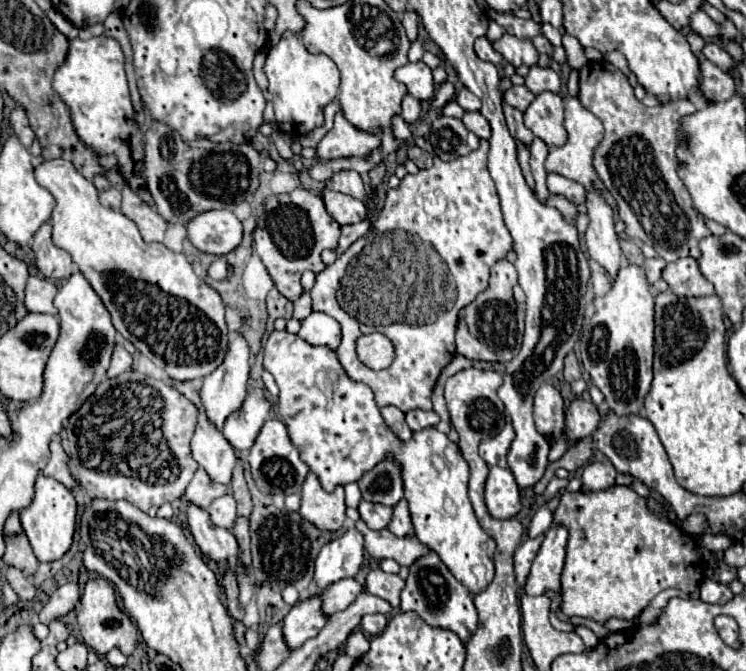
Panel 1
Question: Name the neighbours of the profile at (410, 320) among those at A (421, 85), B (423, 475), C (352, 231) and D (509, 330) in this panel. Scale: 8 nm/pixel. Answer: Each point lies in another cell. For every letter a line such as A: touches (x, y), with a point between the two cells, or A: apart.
A: apart
B: touches (356, 380)
C: touches (354, 242)
D: touches (471, 302)

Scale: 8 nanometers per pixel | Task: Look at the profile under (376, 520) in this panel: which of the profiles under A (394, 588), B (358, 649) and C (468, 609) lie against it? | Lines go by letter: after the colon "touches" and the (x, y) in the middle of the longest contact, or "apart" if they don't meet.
A: apart
B: apart
C: apart

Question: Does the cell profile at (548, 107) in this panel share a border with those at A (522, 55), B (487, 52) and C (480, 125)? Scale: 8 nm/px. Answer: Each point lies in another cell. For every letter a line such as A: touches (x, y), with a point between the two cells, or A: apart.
A: apart
B: apart
C: apart

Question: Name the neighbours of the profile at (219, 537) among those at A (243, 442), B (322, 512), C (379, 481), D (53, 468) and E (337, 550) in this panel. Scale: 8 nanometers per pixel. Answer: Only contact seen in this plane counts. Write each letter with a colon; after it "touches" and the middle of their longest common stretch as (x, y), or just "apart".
A: apart
B: apart
C: apart
D: apart
E: apart

